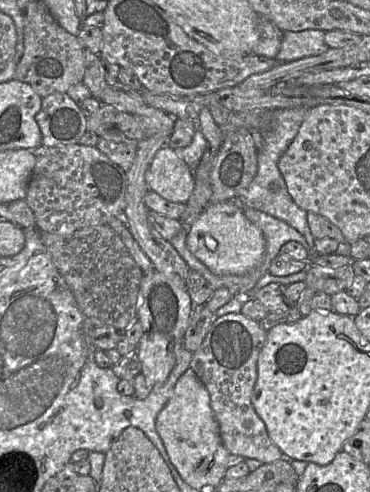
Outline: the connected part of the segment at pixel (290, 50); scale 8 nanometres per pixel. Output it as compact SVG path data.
M322 30L283 32L280 50L275 60L277 63L287 63L321 55L329 49L325 44L324 37L325 32Z

